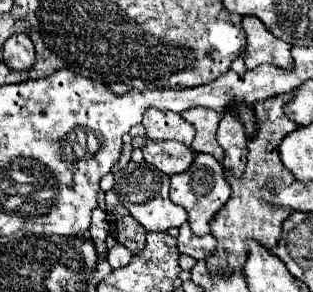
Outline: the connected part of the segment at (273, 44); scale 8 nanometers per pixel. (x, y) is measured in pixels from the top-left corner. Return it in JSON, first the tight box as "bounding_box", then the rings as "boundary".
{"bounding_box":[242,16,292,70],"boundary":[[[256,16],[242,18],[244,32],[246,32],[246,50],[244,50],[244,64],[248,70],[254,70],[260,64],[276,64],[282,68],[292,68],[290,44],[284,44],[256,20]]]}

